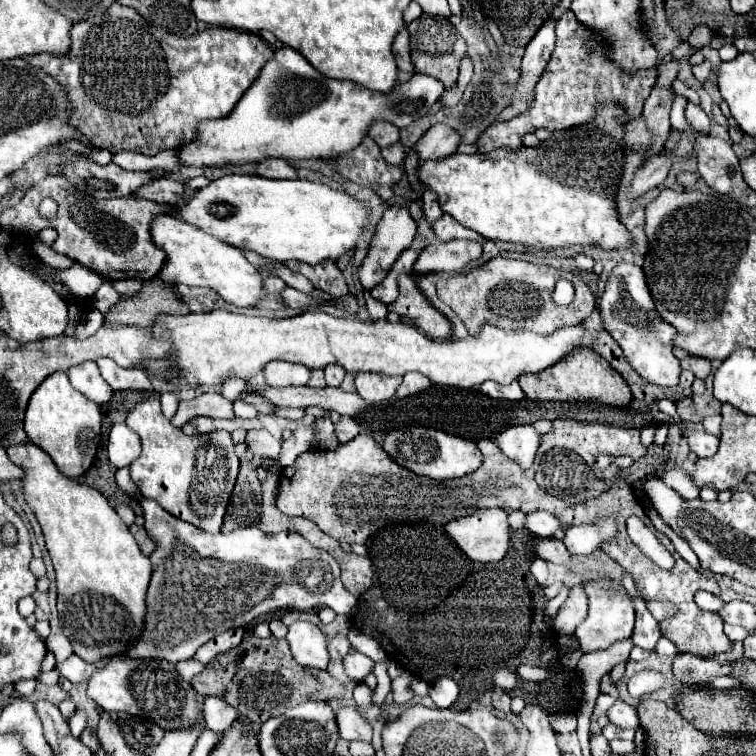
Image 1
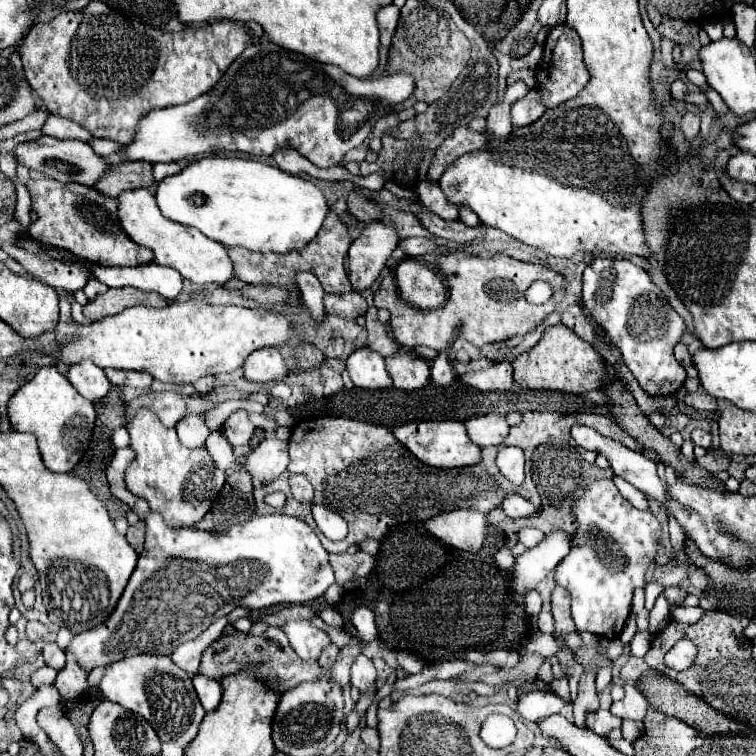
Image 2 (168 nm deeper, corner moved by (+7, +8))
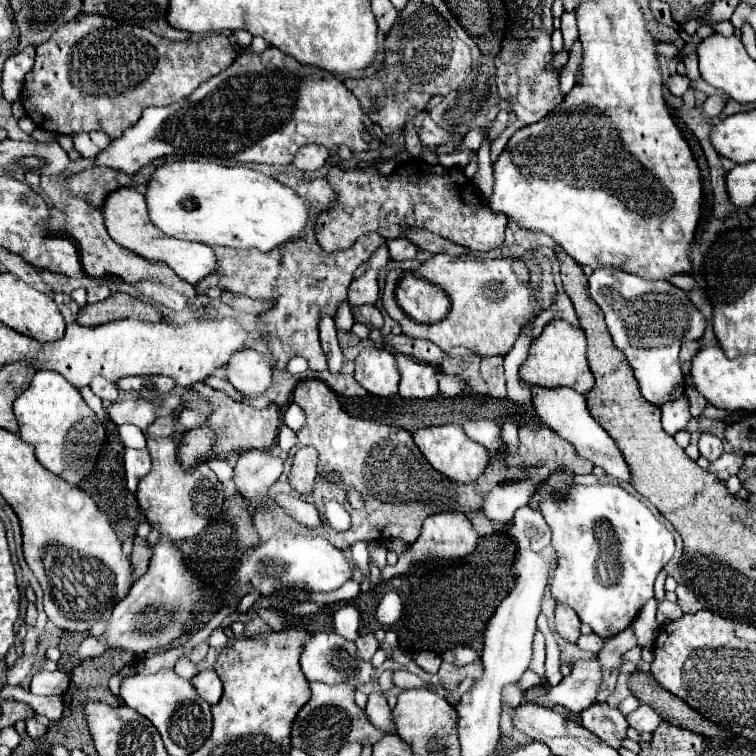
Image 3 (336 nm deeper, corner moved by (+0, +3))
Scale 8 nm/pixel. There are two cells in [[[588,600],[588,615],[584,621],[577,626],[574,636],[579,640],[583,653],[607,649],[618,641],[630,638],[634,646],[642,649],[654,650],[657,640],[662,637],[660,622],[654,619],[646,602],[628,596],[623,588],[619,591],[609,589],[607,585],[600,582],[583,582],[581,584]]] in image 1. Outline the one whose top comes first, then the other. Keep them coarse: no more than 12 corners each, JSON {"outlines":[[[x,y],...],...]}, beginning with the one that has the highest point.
{"outlines":[[[583,582],[588,615],[574,632],[581,651],[631,638],[626,590]],[[630,598],[636,610],[630,639],[636,647],[654,650],[661,623],[644,600]]]}

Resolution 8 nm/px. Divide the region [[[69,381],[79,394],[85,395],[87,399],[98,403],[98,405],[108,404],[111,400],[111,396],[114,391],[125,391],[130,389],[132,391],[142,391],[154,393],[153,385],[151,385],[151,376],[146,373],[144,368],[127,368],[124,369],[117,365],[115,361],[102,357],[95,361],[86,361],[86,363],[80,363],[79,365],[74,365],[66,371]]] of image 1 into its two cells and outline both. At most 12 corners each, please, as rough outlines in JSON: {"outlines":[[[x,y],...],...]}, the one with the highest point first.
{"outlines":[[[97,360],[113,391],[154,393],[144,368],[124,369],[115,361]],[[95,361],[66,371],[79,394],[108,404],[113,388],[103,379]]]}

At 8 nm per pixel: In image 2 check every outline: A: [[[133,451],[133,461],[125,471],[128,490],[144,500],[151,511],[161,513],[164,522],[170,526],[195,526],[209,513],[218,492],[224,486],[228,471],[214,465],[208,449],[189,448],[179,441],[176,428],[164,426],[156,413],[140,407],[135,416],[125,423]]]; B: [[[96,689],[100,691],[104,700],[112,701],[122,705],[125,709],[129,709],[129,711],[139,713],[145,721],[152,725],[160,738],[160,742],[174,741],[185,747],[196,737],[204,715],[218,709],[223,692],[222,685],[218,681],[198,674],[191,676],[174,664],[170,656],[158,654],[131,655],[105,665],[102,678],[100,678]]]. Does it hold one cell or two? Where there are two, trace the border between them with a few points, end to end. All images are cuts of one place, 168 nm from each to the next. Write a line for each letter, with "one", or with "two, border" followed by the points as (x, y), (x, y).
A: one
B: two, border (193, 676), (191, 678), (193, 689), (201, 707), (206, 712)

